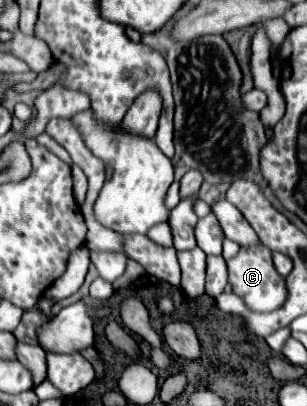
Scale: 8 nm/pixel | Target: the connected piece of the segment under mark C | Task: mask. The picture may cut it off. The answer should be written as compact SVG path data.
M254 244L254 246L244 246L240 252L230 258L228 262L228 282L232 284L234 294L238 294L242 300L252 310L258 312L270 312L276 310L284 300L286 300L286 288L284 288L284 278L278 276L272 264L272 250L266 244Z

